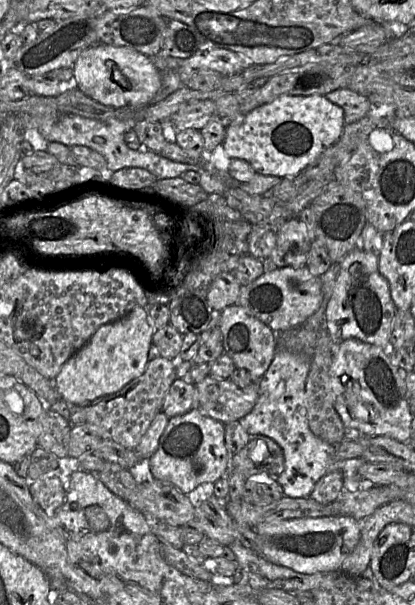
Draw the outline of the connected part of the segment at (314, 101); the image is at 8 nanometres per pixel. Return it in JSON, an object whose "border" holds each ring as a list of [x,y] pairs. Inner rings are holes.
{"border":[[[281,95],[234,119],[226,127],[222,145],[230,159],[246,161],[257,174],[293,178],[340,139],[345,125],[343,109],[325,95]]]}

